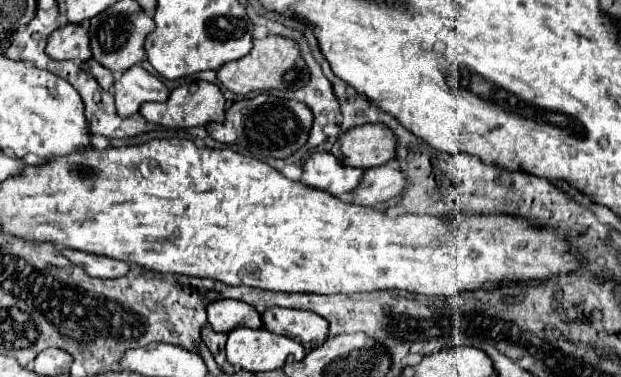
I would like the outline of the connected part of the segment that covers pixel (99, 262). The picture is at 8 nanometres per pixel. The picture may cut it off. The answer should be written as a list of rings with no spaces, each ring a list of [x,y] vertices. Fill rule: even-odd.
[[[65,249],[63,255],[67,255],[75,265],[83,267],[91,277],[117,279],[117,277],[123,277],[123,275],[127,275],[131,271],[129,263],[117,261],[117,259],[109,259],[109,257],[103,257],[103,255],[71,251],[71,249]]]

